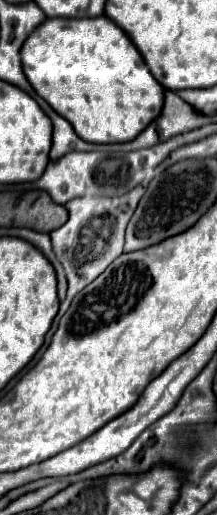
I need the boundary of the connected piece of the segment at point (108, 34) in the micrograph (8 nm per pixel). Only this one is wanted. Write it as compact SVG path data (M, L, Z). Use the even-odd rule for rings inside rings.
M106 16L98 18L46 18L44 24L38 24L26 42L20 48L20 60L24 76L32 84L38 96L42 96L62 118L66 118L74 132L94 144L112 144L128 142L156 114L164 104L164 88L152 78L148 66L140 58L140 52L132 40Z

